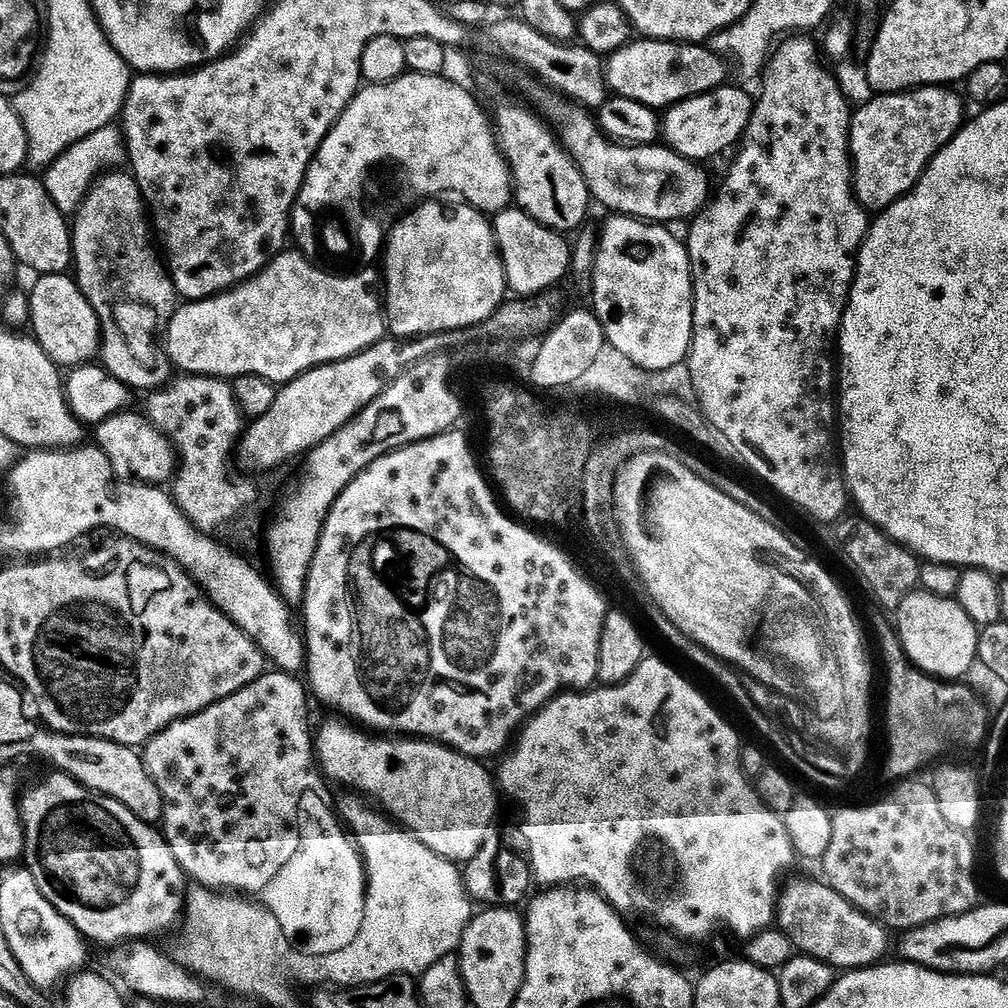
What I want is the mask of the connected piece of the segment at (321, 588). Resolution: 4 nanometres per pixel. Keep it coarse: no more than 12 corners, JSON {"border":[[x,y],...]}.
{"border":[[348,544],[304,587],[306,680],[347,718],[364,696],[346,598]]}

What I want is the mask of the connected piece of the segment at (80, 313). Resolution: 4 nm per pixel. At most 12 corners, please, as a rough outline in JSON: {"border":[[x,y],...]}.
{"border":[[40,276],[30,328],[57,366],[100,355],[100,320],[75,279]]}

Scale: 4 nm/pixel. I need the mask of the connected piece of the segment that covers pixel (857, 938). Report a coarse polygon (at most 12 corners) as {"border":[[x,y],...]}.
{"border":[[792,880],[779,931],[835,970],[871,968],[893,933],[828,883]]}

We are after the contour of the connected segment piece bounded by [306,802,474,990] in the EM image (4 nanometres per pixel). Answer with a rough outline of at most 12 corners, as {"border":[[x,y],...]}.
{"border":[[364,802],[362,934],[306,963],[340,990],[419,977],[474,915],[463,871]]}

